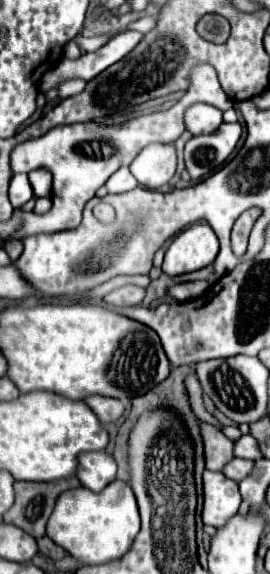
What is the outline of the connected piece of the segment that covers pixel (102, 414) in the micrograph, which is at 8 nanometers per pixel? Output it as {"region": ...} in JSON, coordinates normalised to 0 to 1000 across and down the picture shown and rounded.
{"region":[[[330,688],[315,702],[337,709],[337,716],[359,723],[374,737],[419,737],[456,723],[456,702],[441,695],[381,692],[381,688]]]}

